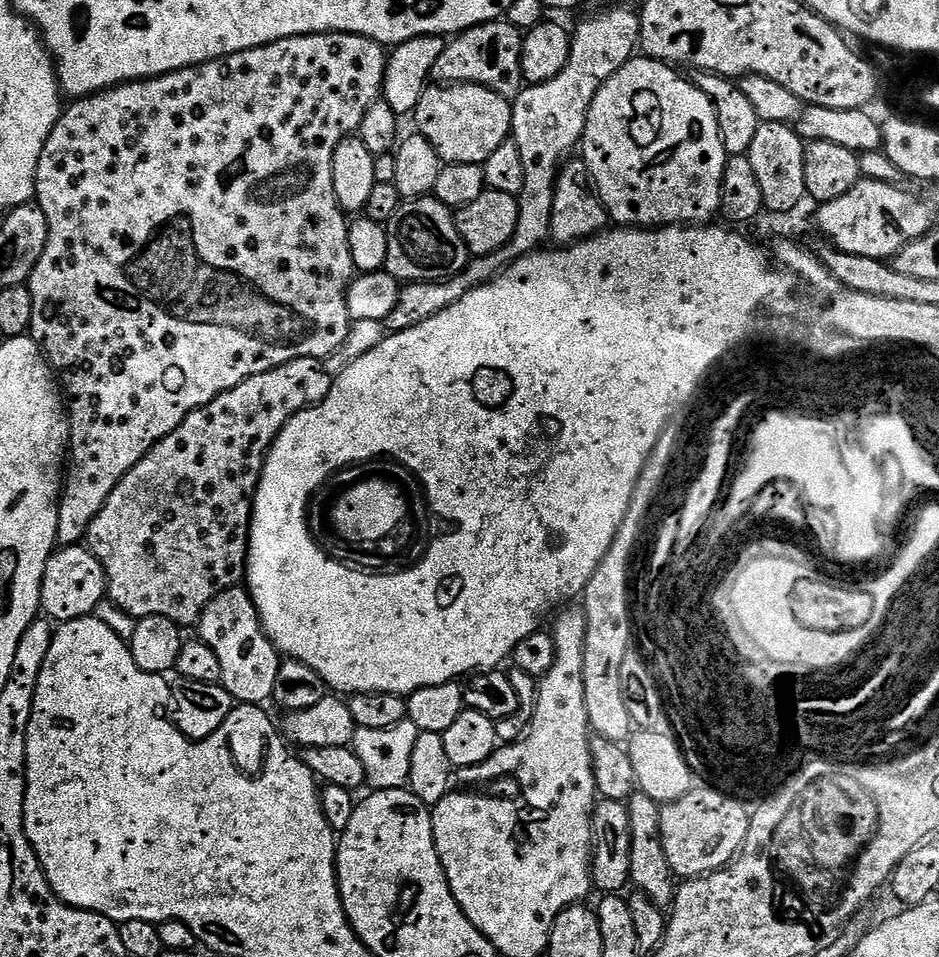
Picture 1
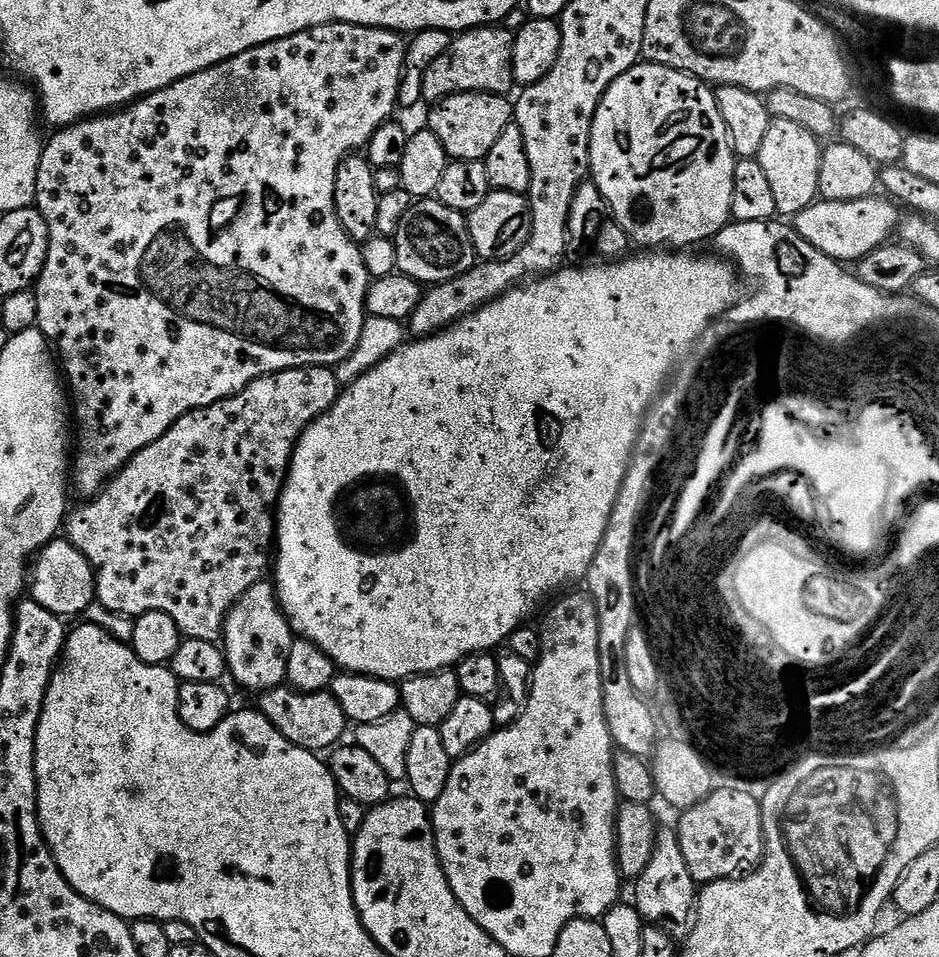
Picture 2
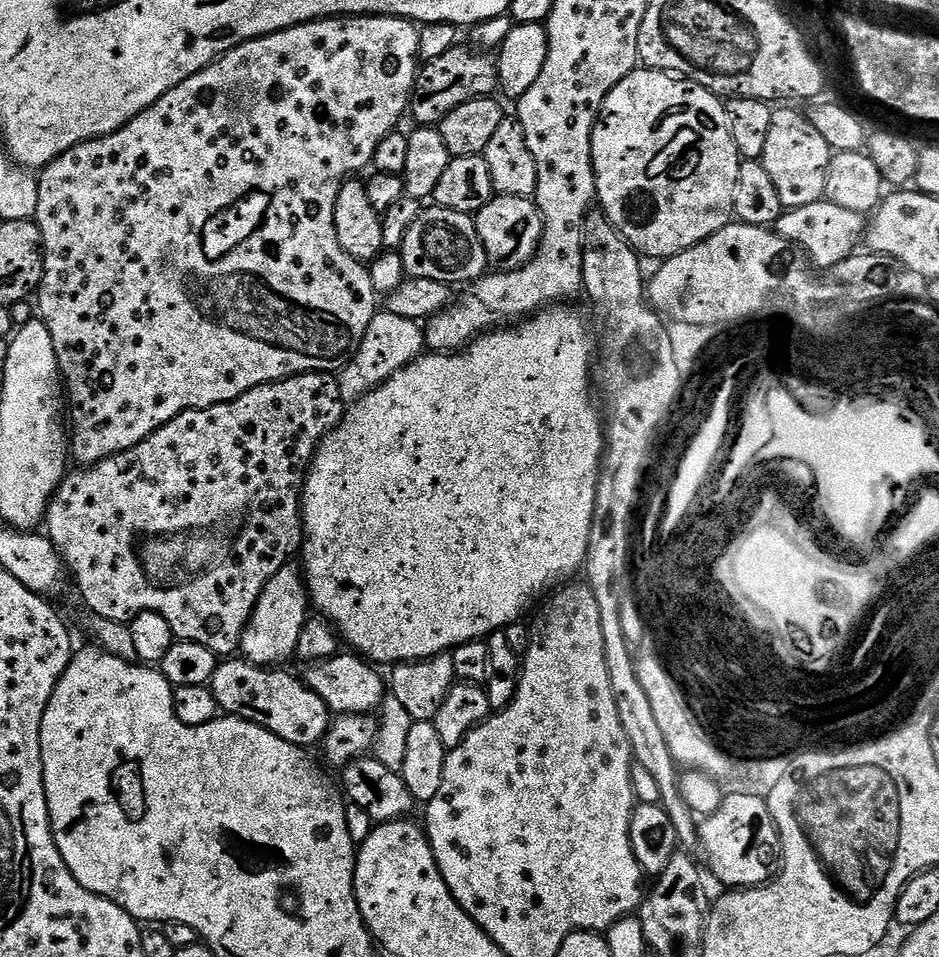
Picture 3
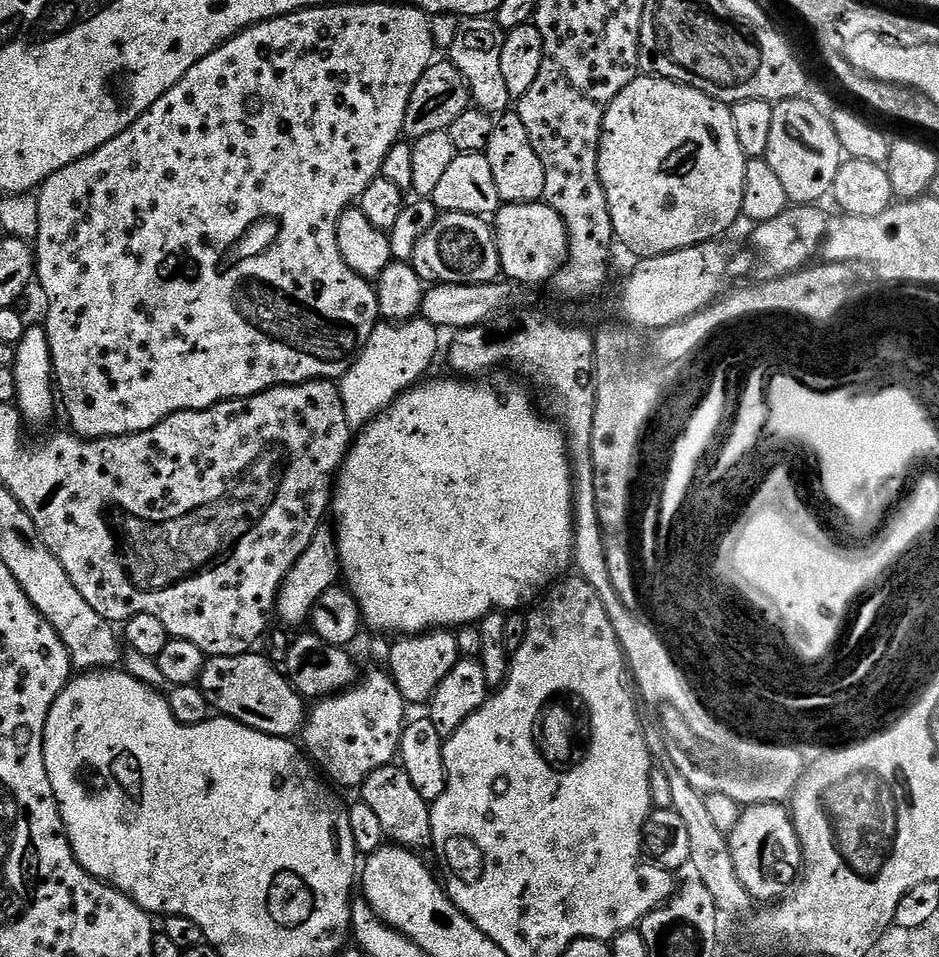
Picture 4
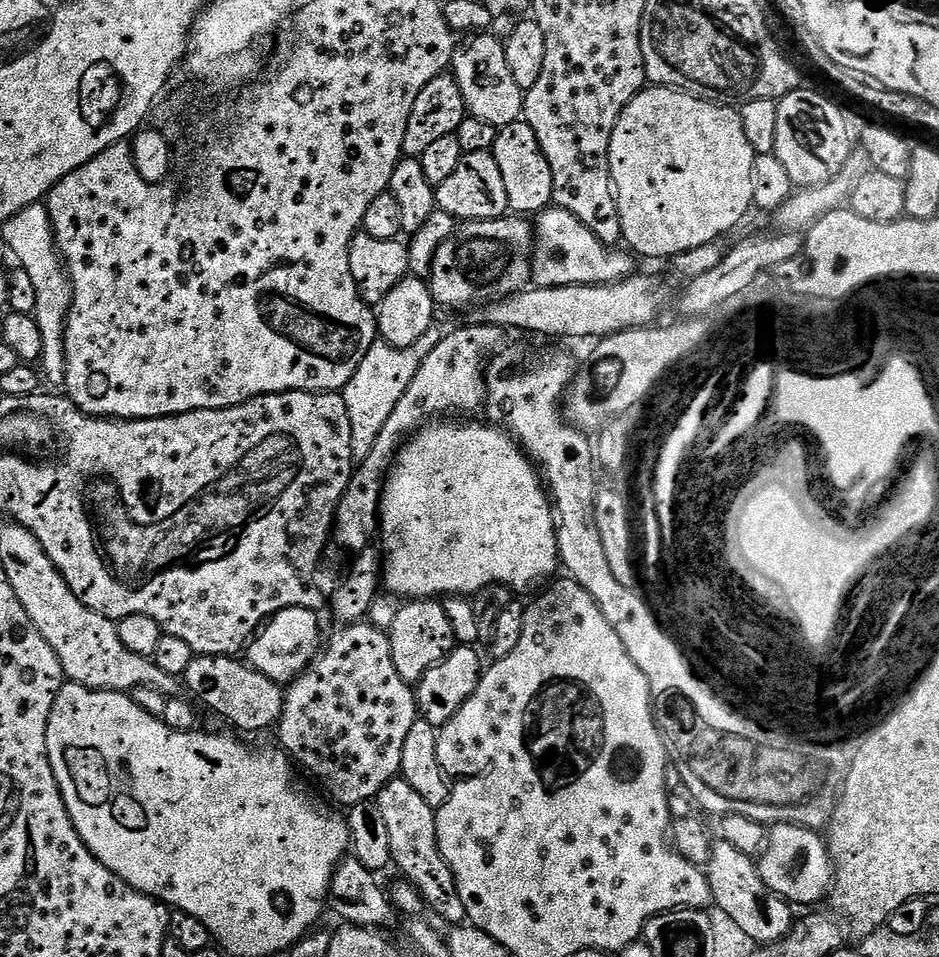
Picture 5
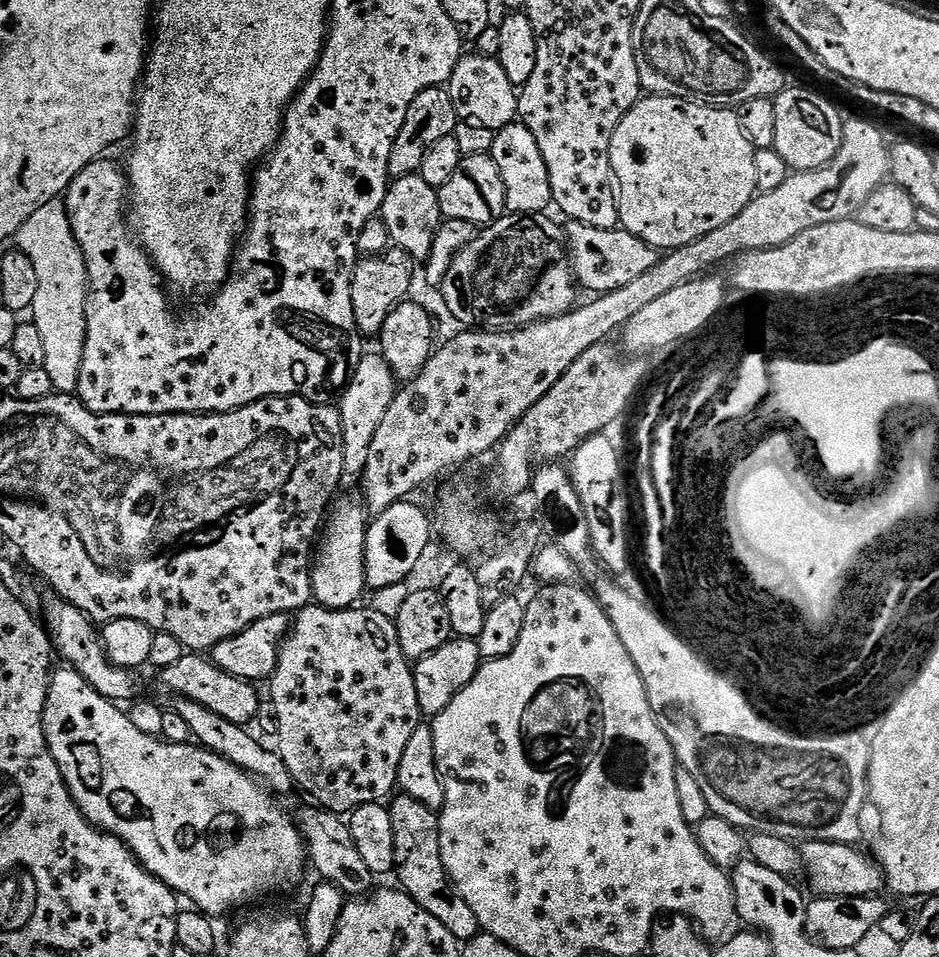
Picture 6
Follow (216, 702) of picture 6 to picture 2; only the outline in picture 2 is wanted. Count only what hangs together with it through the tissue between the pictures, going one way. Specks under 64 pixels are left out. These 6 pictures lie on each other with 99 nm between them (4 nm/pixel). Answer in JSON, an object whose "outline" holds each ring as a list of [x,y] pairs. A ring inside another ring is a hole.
{"outline":[[[291,686],[272,688],[259,693],[258,711],[294,746],[302,746],[317,754],[327,753],[345,739],[344,731],[349,731],[350,721],[332,697],[331,691],[298,692]],[[344,736],[344,737],[343,737]],[[325,751],[325,752],[324,752]]]}

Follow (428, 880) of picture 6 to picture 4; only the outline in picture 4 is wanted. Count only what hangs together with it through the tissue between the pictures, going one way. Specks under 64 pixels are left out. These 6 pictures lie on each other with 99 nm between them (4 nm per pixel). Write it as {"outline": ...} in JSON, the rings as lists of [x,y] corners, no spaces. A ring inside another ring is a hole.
{"outline":[[[395,763],[382,766],[382,770],[374,770],[370,778],[362,786],[362,802],[374,810],[378,822],[382,822],[382,830],[385,837],[393,845],[413,850],[426,850],[432,848],[432,823],[430,814],[432,813],[429,801],[414,790],[414,782],[410,782],[410,774],[402,766]]]}

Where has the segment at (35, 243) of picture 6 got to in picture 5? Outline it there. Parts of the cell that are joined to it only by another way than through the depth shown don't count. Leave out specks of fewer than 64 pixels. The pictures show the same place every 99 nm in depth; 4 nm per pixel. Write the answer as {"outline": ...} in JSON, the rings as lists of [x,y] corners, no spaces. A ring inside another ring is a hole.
{"outline":[[[47,203],[31,204],[26,206],[26,210],[14,214],[14,218],[10,218],[2,226],[2,235],[6,238],[6,246],[10,246],[13,261],[24,267],[24,272],[28,275],[26,284],[32,288],[36,299],[34,315],[42,334],[42,354],[38,364],[42,369],[43,379],[56,386],[63,385],[66,374],[64,323],[68,321],[72,284],[64,270],[64,261],[56,251],[56,236],[52,232]]]}

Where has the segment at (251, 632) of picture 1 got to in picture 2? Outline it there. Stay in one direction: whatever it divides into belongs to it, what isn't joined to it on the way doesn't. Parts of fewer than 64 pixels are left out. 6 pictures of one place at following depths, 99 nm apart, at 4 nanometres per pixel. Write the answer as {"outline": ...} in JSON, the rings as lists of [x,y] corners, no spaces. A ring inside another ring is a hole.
{"outline":[[[268,582],[250,586],[224,620],[222,647],[228,663],[228,676],[253,694],[281,687],[288,678],[286,666],[290,662],[293,639],[294,633],[284,617],[284,611],[280,609],[275,587]]]}

